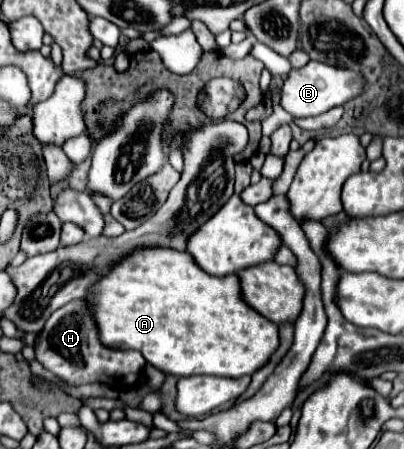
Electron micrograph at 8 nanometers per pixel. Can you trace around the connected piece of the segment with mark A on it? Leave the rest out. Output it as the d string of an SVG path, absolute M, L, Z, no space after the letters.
M147 247L147 251L135 251L135 255L131 255L131 259L123 259L123 263L119 263L119 267L115 267L115 271L111 271L111 275L103 275L103 279L99 279L99 283L95 283L95 287L91 287L91 291L87 291L85 299L91 301L91 315L95 315L99 341L105 347L123 349L123 351L135 349L145 357L145 361L149 365L153 365L155 369L159 369L163 373L177 375L177 377L187 377L187 375L219 375L219 377L253 375L259 367L263 367L263 363L269 361L273 351L279 347L279 329L277 329L277 325L271 323L269 319L265 319L263 315L259 315L257 311L253 311L241 299L239 277L237 275L223 275L223 277L209 275L201 267L197 267L197 263L193 261L193 257L187 251L167 251L167 247Z

